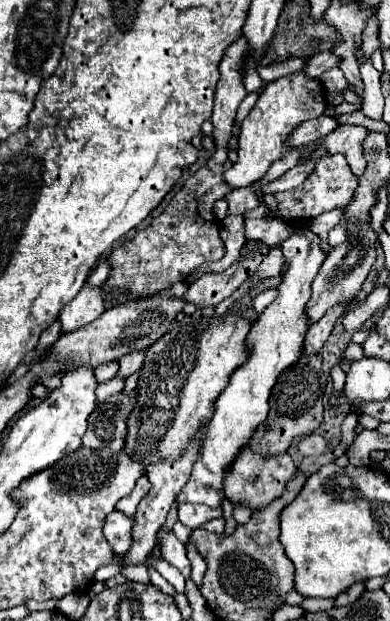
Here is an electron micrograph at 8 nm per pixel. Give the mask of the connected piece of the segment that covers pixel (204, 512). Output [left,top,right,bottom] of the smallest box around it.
[178,504,224,530]

